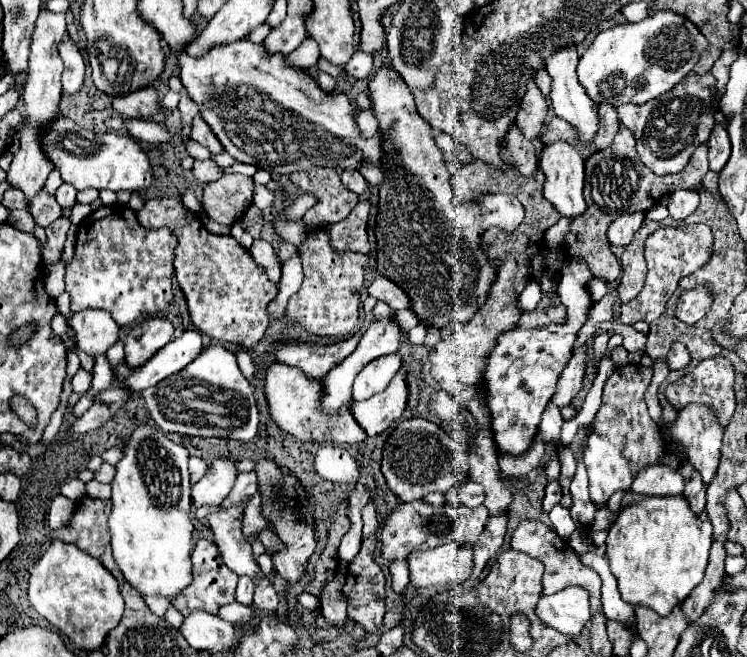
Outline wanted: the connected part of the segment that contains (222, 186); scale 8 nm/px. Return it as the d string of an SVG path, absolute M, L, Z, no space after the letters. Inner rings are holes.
M223 175L203 189L203 209L219 225L233 225L251 205L255 183L245 175Z

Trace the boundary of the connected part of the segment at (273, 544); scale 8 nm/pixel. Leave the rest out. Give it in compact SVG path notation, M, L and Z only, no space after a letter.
M265 525L263 531L257 533L257 539L265 545L265 551L271 555L275 549L279 549L279 537L275 537L275 533L271 533L271 525Z

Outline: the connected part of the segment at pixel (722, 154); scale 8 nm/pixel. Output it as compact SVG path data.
M717 123L713 127L707 145L709 145L709 169L721 171L729 159L729 153L731 153L731 143L729 143L729 137L727 137L723 123Z

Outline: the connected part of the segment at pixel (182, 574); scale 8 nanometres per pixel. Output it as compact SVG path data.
M139 425L131 439L125 445L125 457L117 463L113 487L113 511L109 515L109 531L111 531L111 549L115 563L119 565L125 581L133 589L137 589L143 597L161 595L169 601L175 599L187 585L193 581L191 573L191 543L195 523L191 517L191 481L187 471L189 453L183 445L171 441L161 429L151 425Z

